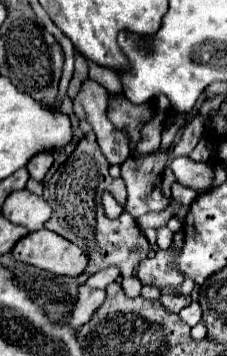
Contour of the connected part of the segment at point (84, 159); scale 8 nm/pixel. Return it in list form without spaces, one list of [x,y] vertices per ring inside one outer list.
[[[94,132],[84,134],[84,138],[78,142],[76,150],[68,156],[68,160],[60,164],[60,168],[50,178],[44,180],[44,198],[48,200],[48,204],[52,204],[54,212],[52,220],[48,220],[44,228],[64,236],[66,240],[78,244],[80,248],[84,248],[84,252],[88,252],[90,264],[86,272],[96,274],[98,270],[104,270],[108,266],[120,266],[122,276],[132,276],[134,266],[148,256],[150,244],[128,212],[122,212],[116,220],[110,220],[104,214],[102,194],[106,190],[118,200],[118,204],[124,206],[126,202],[124,180],[112,178],[108,174],[108,168],[110,164],[100,152]]]

